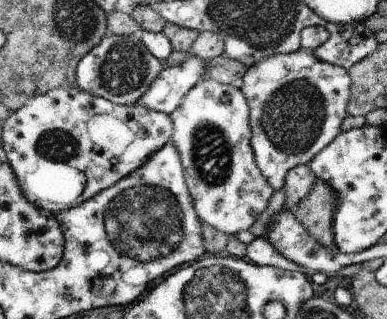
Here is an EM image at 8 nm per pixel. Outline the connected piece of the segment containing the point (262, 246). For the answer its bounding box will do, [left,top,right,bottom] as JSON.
[245,237,311,272]

